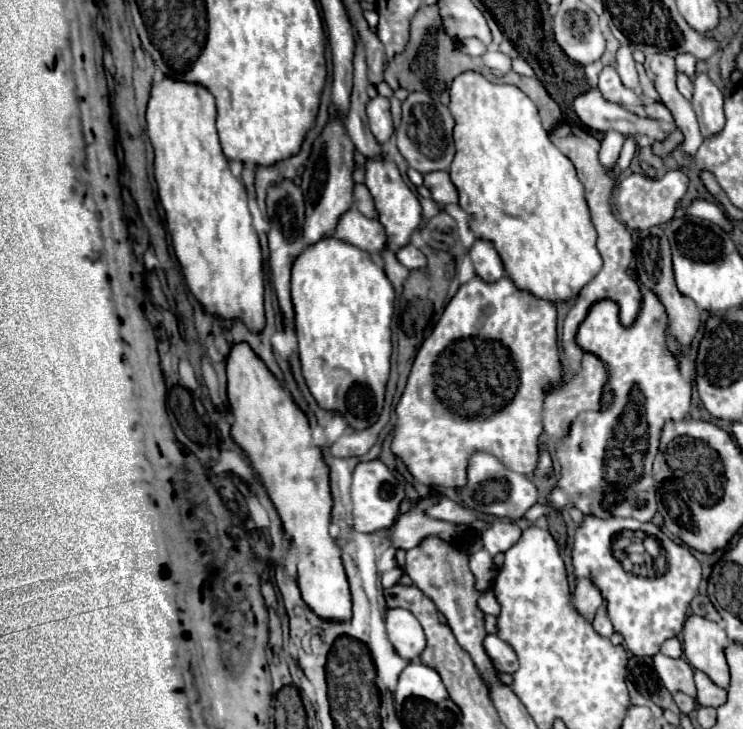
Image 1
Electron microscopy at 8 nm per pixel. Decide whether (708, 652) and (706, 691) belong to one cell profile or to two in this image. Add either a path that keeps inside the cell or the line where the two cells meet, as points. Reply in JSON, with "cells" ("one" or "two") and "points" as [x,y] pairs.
{"cells":"two","points":[[694,670],[702,671],[715,685],[727,689]]}

